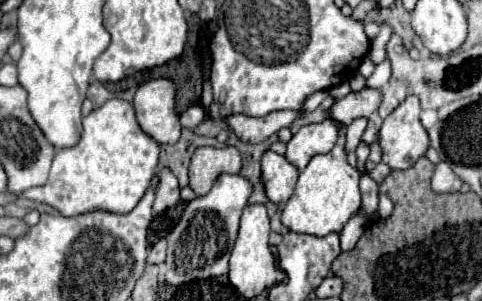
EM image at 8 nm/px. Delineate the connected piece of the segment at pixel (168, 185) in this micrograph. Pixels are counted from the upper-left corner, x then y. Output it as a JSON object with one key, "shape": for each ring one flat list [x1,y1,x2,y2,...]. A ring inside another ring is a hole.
{"shape":[[160,169,158,171,160,183,156,189,156,199,154,199,154,213,162,213,168,207,174,207,180,201,180,189,178,189,178,179,168,171]]}

